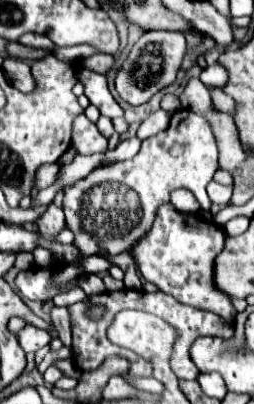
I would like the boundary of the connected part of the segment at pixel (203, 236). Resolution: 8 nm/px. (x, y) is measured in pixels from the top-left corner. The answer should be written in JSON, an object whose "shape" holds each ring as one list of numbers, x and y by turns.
{"shape":[[173,205,159,207,151,231,133,247,133,257,141,275,159,287,159,291,175,297,179,303,213,311,225,321,235,321,235,307,231,297,215,287,215,257,221,253,225,237,219,225,205,221,199,215,179,213]]}

